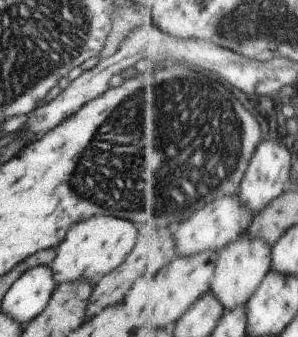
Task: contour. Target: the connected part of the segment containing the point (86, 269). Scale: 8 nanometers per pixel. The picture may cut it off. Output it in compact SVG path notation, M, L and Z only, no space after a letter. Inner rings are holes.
M94 215L84 221L71 223L48 265L52 270L55 285L76 278L84 278L95 284L98 275L106 275L110 269L118 267L124 261L126 254L134 247L135 239L134 222L124 218Z

